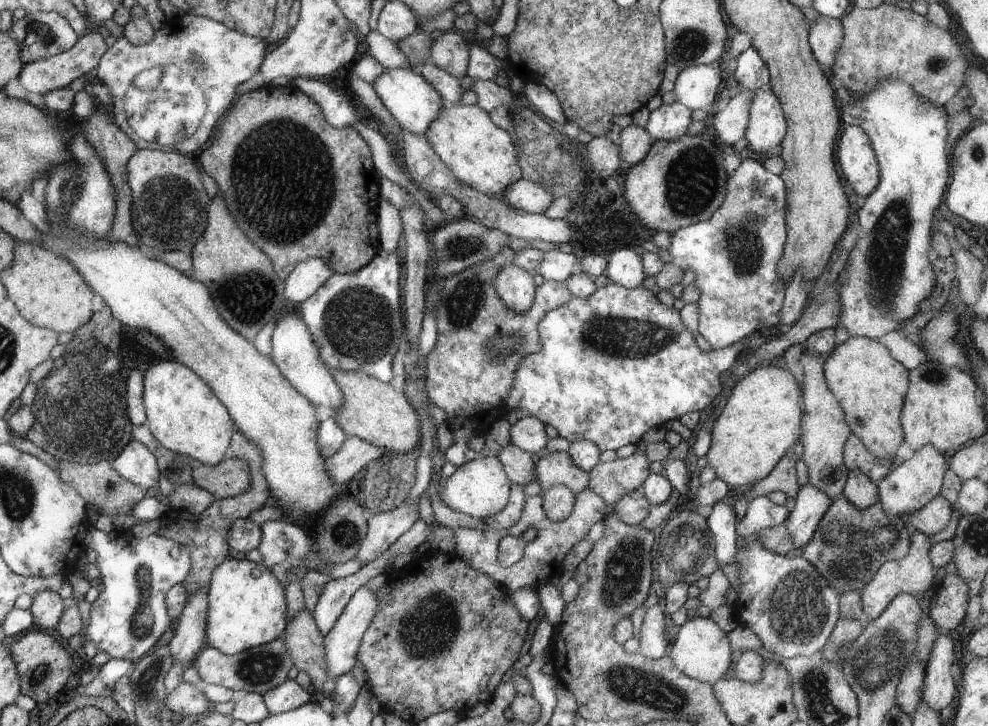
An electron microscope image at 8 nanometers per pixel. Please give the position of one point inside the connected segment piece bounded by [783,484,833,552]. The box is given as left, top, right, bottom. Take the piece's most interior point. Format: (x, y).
(811, 503)

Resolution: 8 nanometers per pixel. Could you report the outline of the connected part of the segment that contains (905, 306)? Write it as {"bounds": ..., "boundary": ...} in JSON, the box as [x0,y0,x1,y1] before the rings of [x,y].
{"bounds":[835,80,949,340],"boundary":[[[875,80],[869,94],[861,94],[861,100],[851,96],[851,106],[839,104],[841,126],[861,126],[867,134],[871,148],[879,164],[879,184],[865,198],[865,204],[857,210],[857,224],[861,236],[853,250],[847,252],[845,266],[835,274],[835,290],[839,296],[839,320],[837,326],[849,332],[849,338],[879,340],[889,332],[897,332],[899,324],[915,318],[925,302],[933,294],[935,270],[927,260],[927,248],[931,246],[931,234],[935,226],[935,212],[941,204],[941,196],[949,186],[949,160],[945,152],[947,138],[947,112],[933,106],[929,100],[917,96],[913,88],[897,80]]]}

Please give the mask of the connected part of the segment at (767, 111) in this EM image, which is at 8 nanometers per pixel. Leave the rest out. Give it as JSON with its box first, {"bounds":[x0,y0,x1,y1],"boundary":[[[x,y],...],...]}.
{"bounds":[745,90,787,154],"boundary":[[[771,90],[753,94],[753,102],[749,108],[749,124],[745,130],[749,150],[757,154],[775,150],[775,146],[781,144],[785,132],[787,120],[777,96]]]}

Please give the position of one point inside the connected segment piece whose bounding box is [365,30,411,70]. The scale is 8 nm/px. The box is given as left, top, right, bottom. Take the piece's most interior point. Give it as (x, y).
(384, 50)

